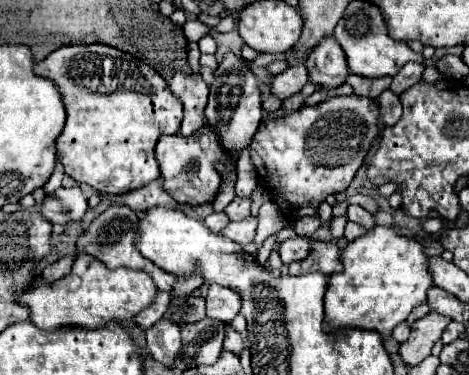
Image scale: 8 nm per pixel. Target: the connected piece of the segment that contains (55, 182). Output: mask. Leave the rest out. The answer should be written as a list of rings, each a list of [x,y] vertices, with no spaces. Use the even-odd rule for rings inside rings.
[[[57,162],[57,166],[55,166],[55,168],[57,168],[57,170],[55,170],[55,172],[53,172],[53,176],[49,178],[49,182],[43,186],[43,190],[45,190],[45,196],[53,194],[53,192],[55,192],[55,190],[61,186],[61,176],[63,176],[63,170],[61,170],[61,168],[63,168],[63,166]]]

